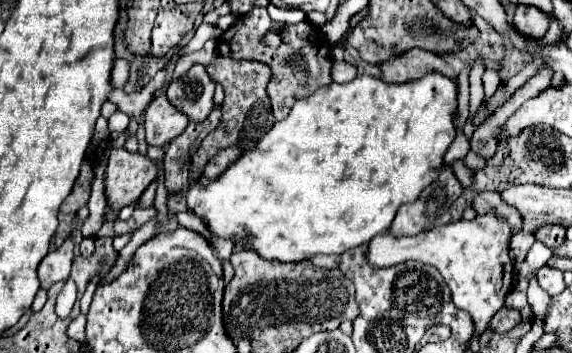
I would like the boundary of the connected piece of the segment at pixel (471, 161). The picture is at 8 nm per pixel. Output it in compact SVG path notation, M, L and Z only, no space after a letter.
M472 150L468 152L464 160L465 165L474 171L483 169L486 166L486 163L489 161L489 159L483 159Z

